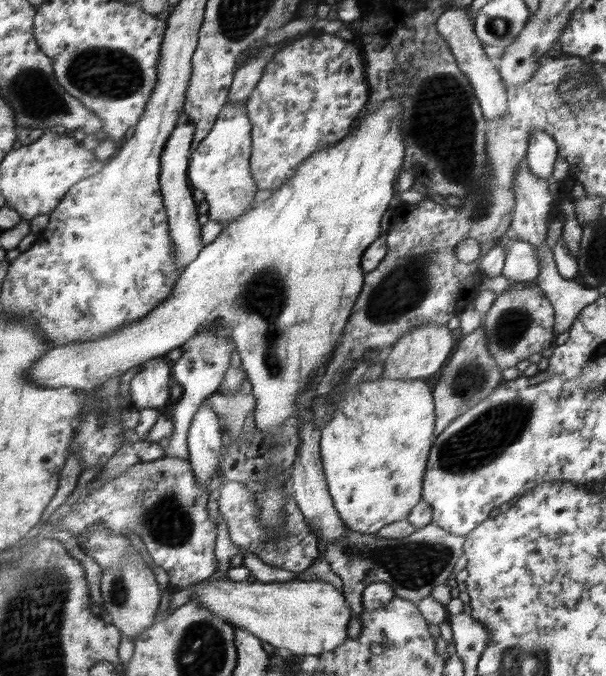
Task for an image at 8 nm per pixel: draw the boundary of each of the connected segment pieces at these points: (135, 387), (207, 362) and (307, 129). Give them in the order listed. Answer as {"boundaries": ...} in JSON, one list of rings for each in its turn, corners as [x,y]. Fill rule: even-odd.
{"boundaries":[[[[163,358],[147,361],[131,382],[131,397],[140,410],[155,408],[162,411],[162,406],[168,402],[170,366],[168,362],[162,362]]],[[[208,330],[194,335],[188,342],[181,344],[180,358],[174,362],[173,374],[176,382],[183,388],[181,398],[176,400],[174,413],[172,414],[173,432],[170,438],[169,447],[165,449],[165,456],[172,458],[187,459],[189,450],[187,449],[188,427],[192,423],[192,418],[202,405],[202,402],[217,392],[224,373],[228,371],[230,357],[235,349],[233,340],[228,337],[208,334]]],[[[336,34],[306,36],[281,44],[265,67],[257,88],[245,106],[253,121],[253,158],[250,161],[255,183],[261,190],[284,186],[311,154],[326,151],[341,142],[364,104],[369,102],[368,86],[364,80],[364,60],[354,44],[336,38]]]]}

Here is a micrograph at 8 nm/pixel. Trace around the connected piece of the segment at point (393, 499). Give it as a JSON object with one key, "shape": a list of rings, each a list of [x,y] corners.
{"shape":[[[379,380],[348,387],[333,419],[321,430],[321,461],[328,494],[349,530],[374,534],[388,524],[406,519],[422,502],[427,463],[434,438],[432,388],[424,380]]]}

